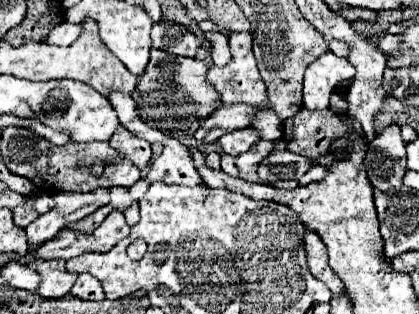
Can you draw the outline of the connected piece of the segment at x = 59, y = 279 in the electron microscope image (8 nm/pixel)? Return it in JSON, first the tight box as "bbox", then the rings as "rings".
{"bbox":[30,260,78,298],"rings":[[[66,260],[34,262],[30,268],[42,276],[42,288],[38,288],[38,294],[46,298],[66,296],[78,278],[74,272],[66,270]]]}

